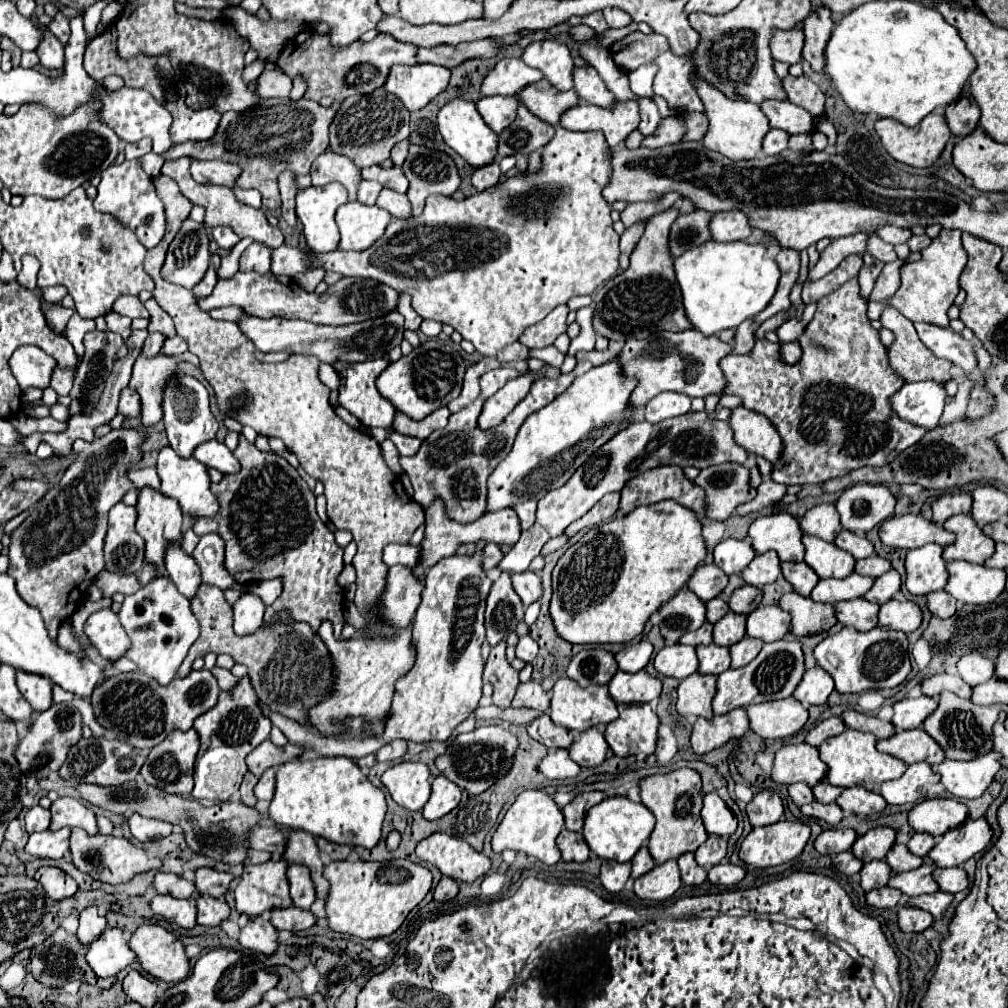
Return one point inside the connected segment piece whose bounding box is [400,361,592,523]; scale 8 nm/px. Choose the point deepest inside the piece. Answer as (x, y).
(453, 464)

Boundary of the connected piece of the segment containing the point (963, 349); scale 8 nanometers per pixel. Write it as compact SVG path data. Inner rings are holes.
M914 323L920 341L938 357L950 359L952 363L960 365L964 373L970 377L984 377L978 371L978 359L974 345L970 341L964 341L960 333L954 333L952 329L942 329L928 323Z

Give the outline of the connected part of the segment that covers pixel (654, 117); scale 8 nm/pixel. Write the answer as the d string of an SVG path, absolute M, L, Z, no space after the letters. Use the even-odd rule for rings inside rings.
M642 97L642 99L638 99L638 105L640 105L640 117L642 117L638 129L640 129L640 133L644 137L648 137L648 135L652 135L656 131L656 127L658 127L658 123L660 123L662 117L660 117L654 101Z

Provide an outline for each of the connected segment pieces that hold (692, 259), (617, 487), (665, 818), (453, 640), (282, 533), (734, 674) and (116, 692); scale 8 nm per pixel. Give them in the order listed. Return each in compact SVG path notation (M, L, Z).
M746 241L704 243L676 257L674 269L682 289L684 309L694 329L716 337L720 331L736 329L742 321L764 311L774 297L780 281L778 263L768 253L768 247L750 245Z
M704 411L702 413L686 413L680 417L672 417L666 419L662 423L648 423L648 421L636 421L632 425L628 425L626 429L622 429L614 439L610 439L604 447L600 447L600 451L594 453L594 457L584 463L582 467L576 469L576 473L568 479L566 485L562 485L560 489L548 491L540 501L538 501L538 511L536 511L536 523L540 523L552 537L558 537L566 531L566 527L580 519L594 503L598 503L600 497L604 497L606 493L612 491L622 491L624 483L652 467L662 467L662 465L678 465L678 467L696 467L696 469L704 469L704 467L712 467L712 465L720 465L720 463L740 463L744 465L748 459L748 451L744 451L740 445L736 445L736 441L732 439L732 429L726 421L718 421L718 419L710 419Z
M678 769L666 775L652 775L640 783L642 803L656 817L656 827L648 841L648 849L656 865L678 859L684 853L694 853L706 839L708 833L700 819L702 809L702 791L700 791L700 775L694 769Z
M480 549L468 557L468 555L454 555L454 557L446 557L442 561L438 561L434 567L428 569L426 577L424 577L424 591L422 591L422 603L416 611L414 617L414 645L416 645L416 663L414 667L408 671L408 675L404 675L402 679L396 681L396 691L394 691L394 699L392 699L392 709L384 721L384 731L382 735L374 735L374 737L346 737L346 739L328 739L328 737L320 737L316 735L316 731L312 731L312 727L300 725L294 719L288 719L286 715L276 715L276 711L268 711L268 707L264 707L264 703L258 701L260 709L264 711L264 715L268 715L268 719L286 735L286 739L290 743L302 745L308 753L306 757L348 757L348 759L360 759L364 755L376 753L380 747L384 747L386 743L394 741L394 739L404 739L404 741L414 741L414 743L430 743L430 741L448 741L454 733L454 729L468 719L474 709L478 707L478 701L482 697L482 671L484 671L484 661L480 655L480 647L486 639L484 633L484 607L486 607L486 597L490 591L492 581L486 577L482 565L480 565Z
M240 437L240 445L234 451L234 455L242 465L242 471L236 475L224 475L224 479L218 485L212 485L212 491L220 501L220 511L216 517L198 519L192 527L194 533L196 535L218 533L226 541L226 569L238 583L258 583L258 581L276 579L276 577L282 579L284 583L282 595L270 607L266 607L266 615L264 615L266 625L272 625L282 611L288 611L288 617L292 621L304 621L316 633L322 621L330 621L334 627L336 639L340 639L342 627L346 623L344 589L338 585L336 579L344 569L344 561L342 561L344 549L338 547L334 533L318 517L316 495L310 491L306 481L286 459L274 453L258 451L244 437Z
M774 641L766 643L758 657L740 669L724 671L716 681L716 695L714 695L714 713L724 715L736 707L748 707L752 703L776 701L786 699L792 695L796 685L804 675L804 655L798 641Z
M208 669L192 671L188 677L172 679L168 685L148 679L144 673L120 673L96 687L92 707L100 725L114 731L120 741L126 741L138 749L152 749L174 729L188 731L198 715L216 705L218 693L218 683Z

